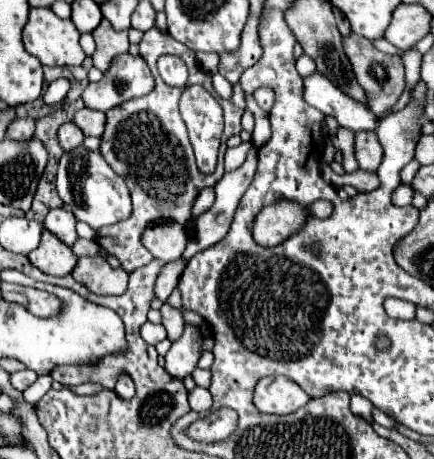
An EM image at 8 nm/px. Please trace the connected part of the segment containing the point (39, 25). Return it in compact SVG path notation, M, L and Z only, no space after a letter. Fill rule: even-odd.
M32 8L28 24L24 26L24 46L36 56L44 66L80 66L86 58L84 50L78 44L80 32L72 20L58 18L50 8Z

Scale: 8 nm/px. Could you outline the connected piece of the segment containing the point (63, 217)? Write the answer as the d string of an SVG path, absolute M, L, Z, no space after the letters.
M52 208L52 212L48 212L48 216L44 218L44 228L68 246L72 246L78 238L74 226L76 218L72 216L72 212L68 212L68 208Z

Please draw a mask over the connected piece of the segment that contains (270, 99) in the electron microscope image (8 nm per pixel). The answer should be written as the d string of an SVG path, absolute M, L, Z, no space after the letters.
M258 88L252 96L256 98L256 102L258 102L258 106L260 106L262 110L270 112L270 108L272 108L272 104L274 104L274 92L272 92L272 88Z

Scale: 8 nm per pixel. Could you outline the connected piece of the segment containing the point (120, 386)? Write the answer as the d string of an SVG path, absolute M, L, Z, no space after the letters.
M120 376L118 378L118 382L116 382L116 388L114 388L114 392L122 398L122 400L130 400L132 396L134 396L134 382L132 382L132 378L130 376Z

